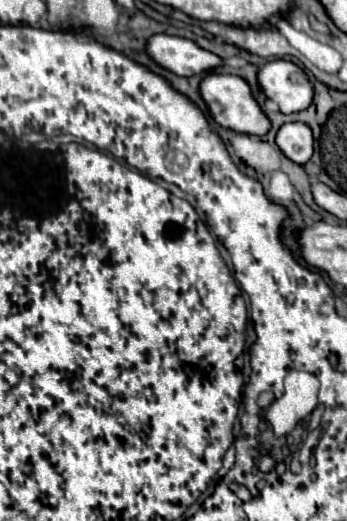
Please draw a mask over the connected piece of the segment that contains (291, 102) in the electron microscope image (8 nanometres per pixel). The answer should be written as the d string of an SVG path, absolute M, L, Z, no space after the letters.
M269 61L257 71L257 83L267 99L279 105L281 113L295 113L309 107L313 89L307 75L291 61Z

